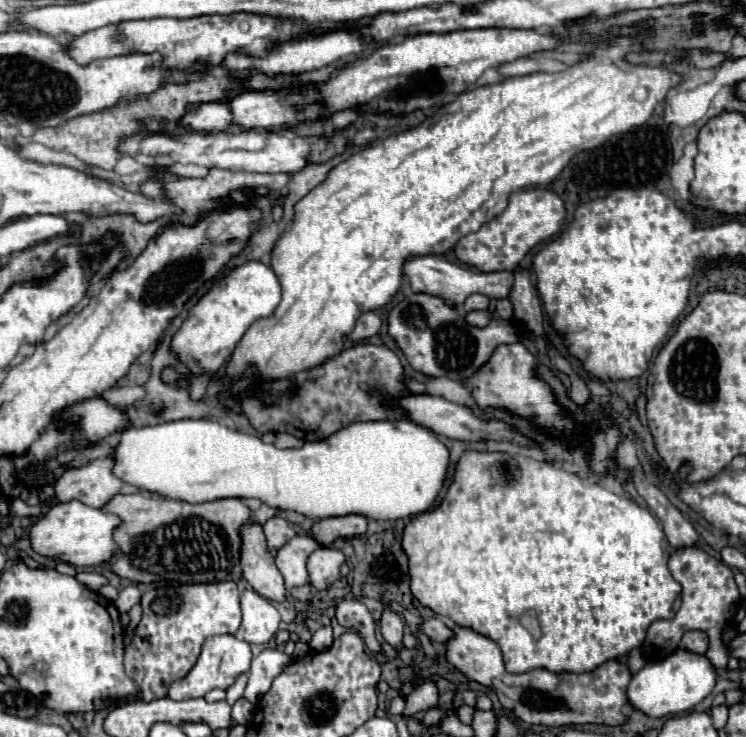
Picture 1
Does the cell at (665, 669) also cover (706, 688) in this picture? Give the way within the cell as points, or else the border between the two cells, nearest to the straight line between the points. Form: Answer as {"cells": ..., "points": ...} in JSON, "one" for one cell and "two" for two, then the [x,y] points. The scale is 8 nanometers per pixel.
{"cells":"one","points":[[665,673],[686,697]]}

